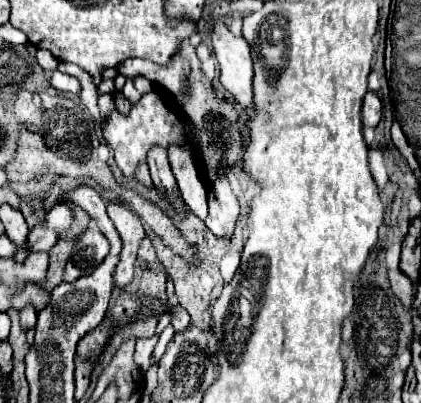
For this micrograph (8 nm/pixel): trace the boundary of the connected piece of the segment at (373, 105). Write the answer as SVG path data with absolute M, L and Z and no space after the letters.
M366 92L364 96L364 104L362 104L362 124L364 126L378 126L382 118L382 102L374 92Z

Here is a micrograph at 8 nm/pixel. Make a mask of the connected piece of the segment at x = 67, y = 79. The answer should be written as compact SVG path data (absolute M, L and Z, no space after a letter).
M58 70L52 72L50 84L52 84L54 88L58 88L58 90L62 90L62 92L70 92L70 94L74 94L74 96L78 96L78 92L80 92L80 84L78 84L78 80L76 80L74 76L62 74L62 72L58 72Z

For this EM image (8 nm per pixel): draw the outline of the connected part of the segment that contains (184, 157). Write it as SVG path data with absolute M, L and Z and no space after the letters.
M170 144L168 146L168 160L170 160L172 174L178 182L178 188L180 188L184 202L190 206L190 210L198 218L204 220L208 214L206 186L196 170L192 154L188 154L188 148L182 148L180 144Z

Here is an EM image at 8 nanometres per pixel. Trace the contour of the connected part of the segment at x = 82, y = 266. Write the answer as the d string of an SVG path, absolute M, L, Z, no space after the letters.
M86 230L78 238L78 244L74 246L70 254L70 264L66 264L62 280L64 282L74 282L80 276L92 274L96 266L106 258L110 246L106 236L100 230Z

